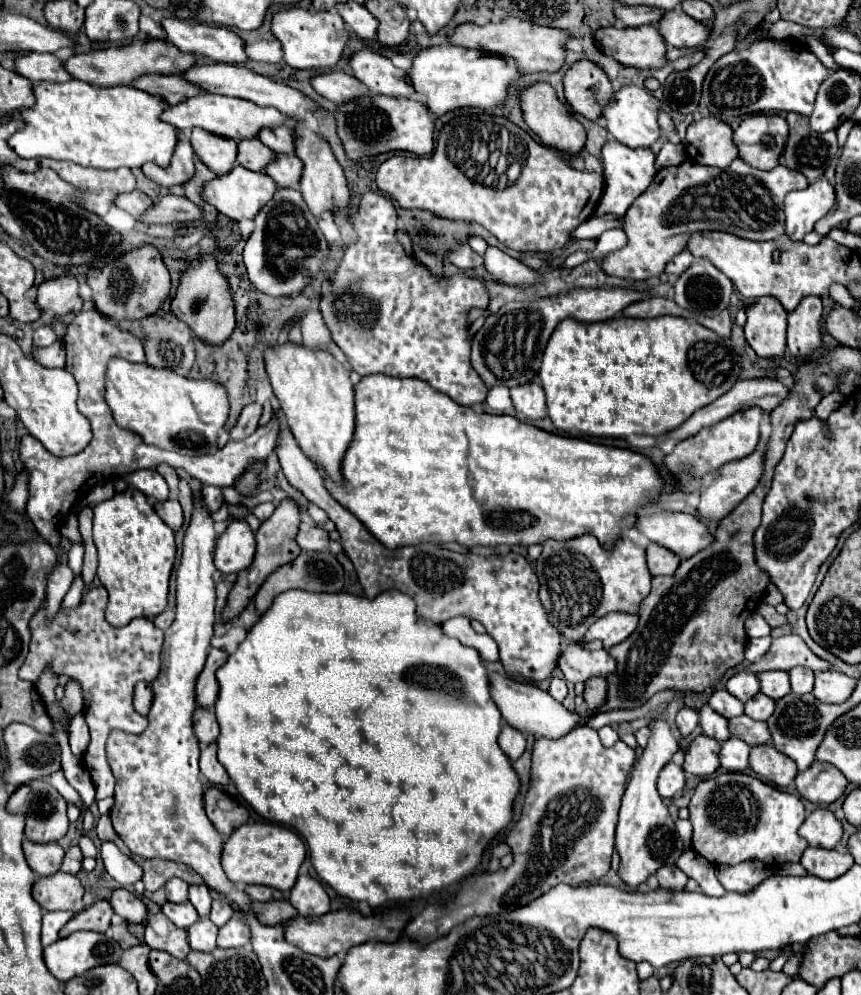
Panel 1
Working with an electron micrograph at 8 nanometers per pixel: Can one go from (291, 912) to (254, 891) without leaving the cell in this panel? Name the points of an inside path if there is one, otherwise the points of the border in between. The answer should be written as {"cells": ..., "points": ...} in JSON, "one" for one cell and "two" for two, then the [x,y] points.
{"cells":"two","points":[[252,900],[254,902],[269,902],[274,900],[281,900],[286,896]]}

